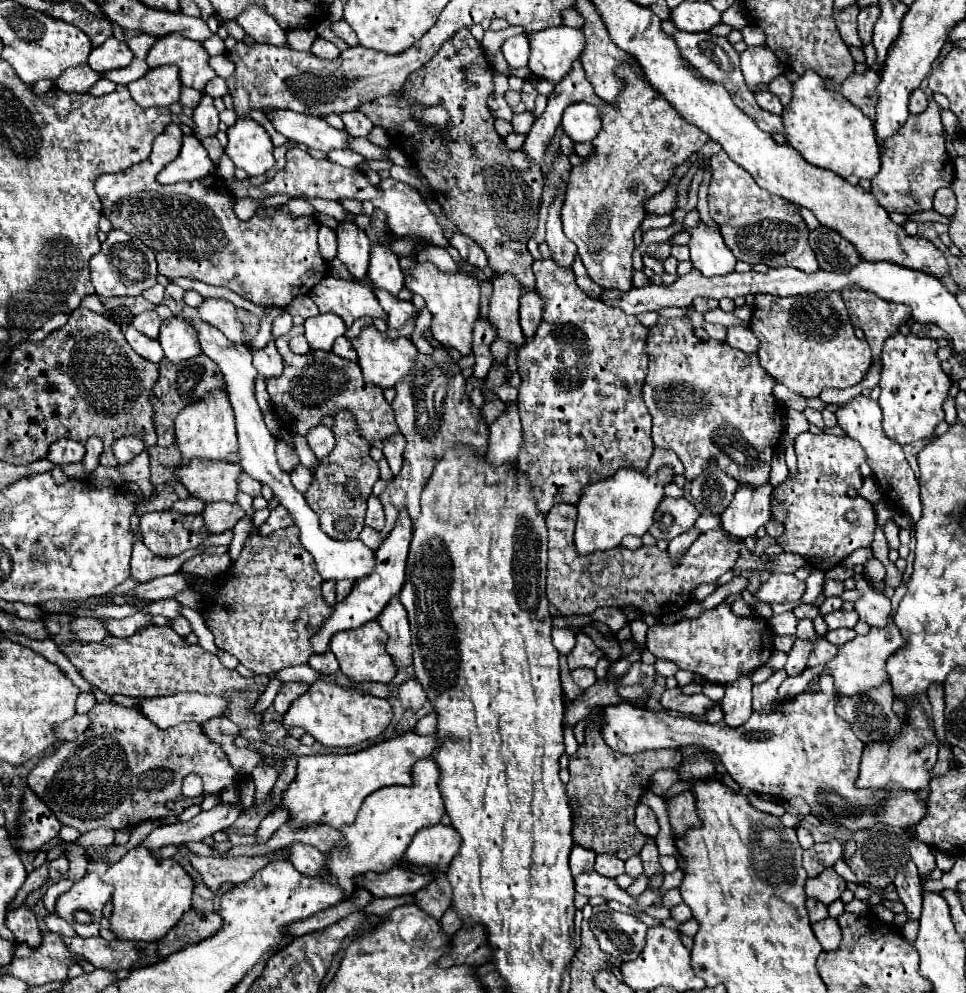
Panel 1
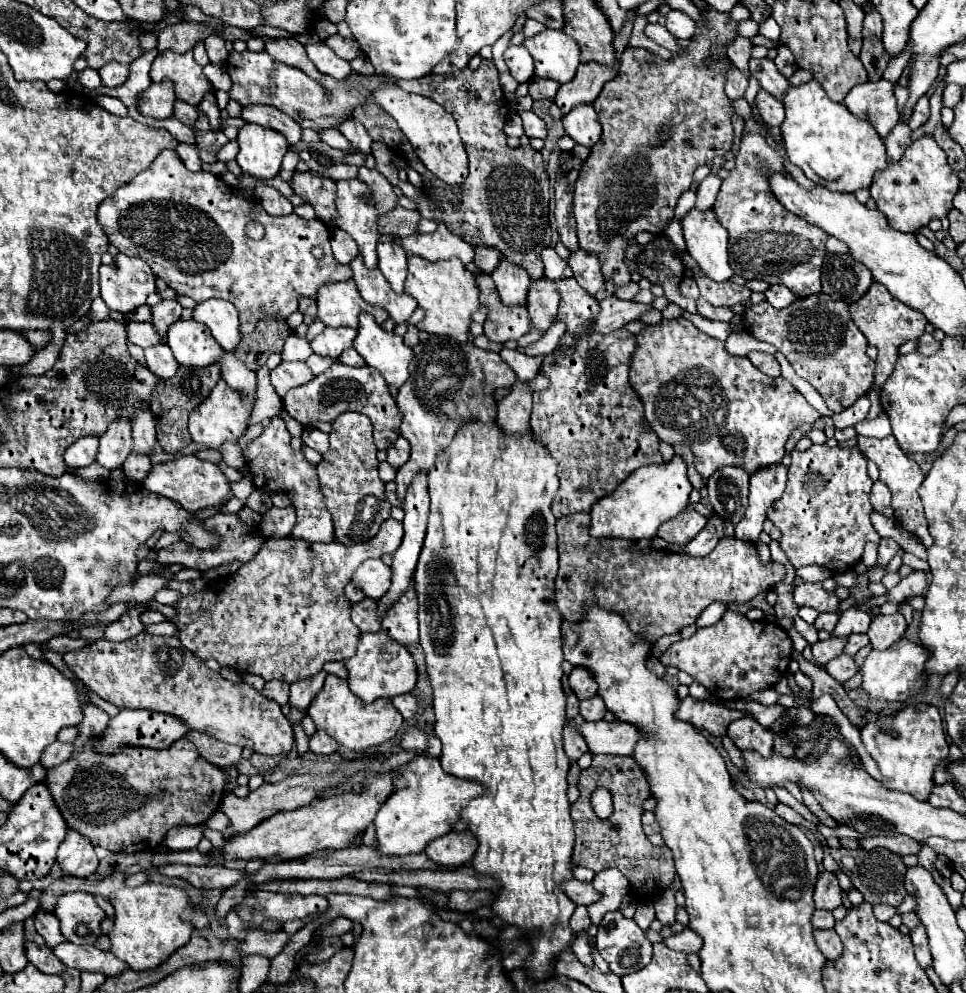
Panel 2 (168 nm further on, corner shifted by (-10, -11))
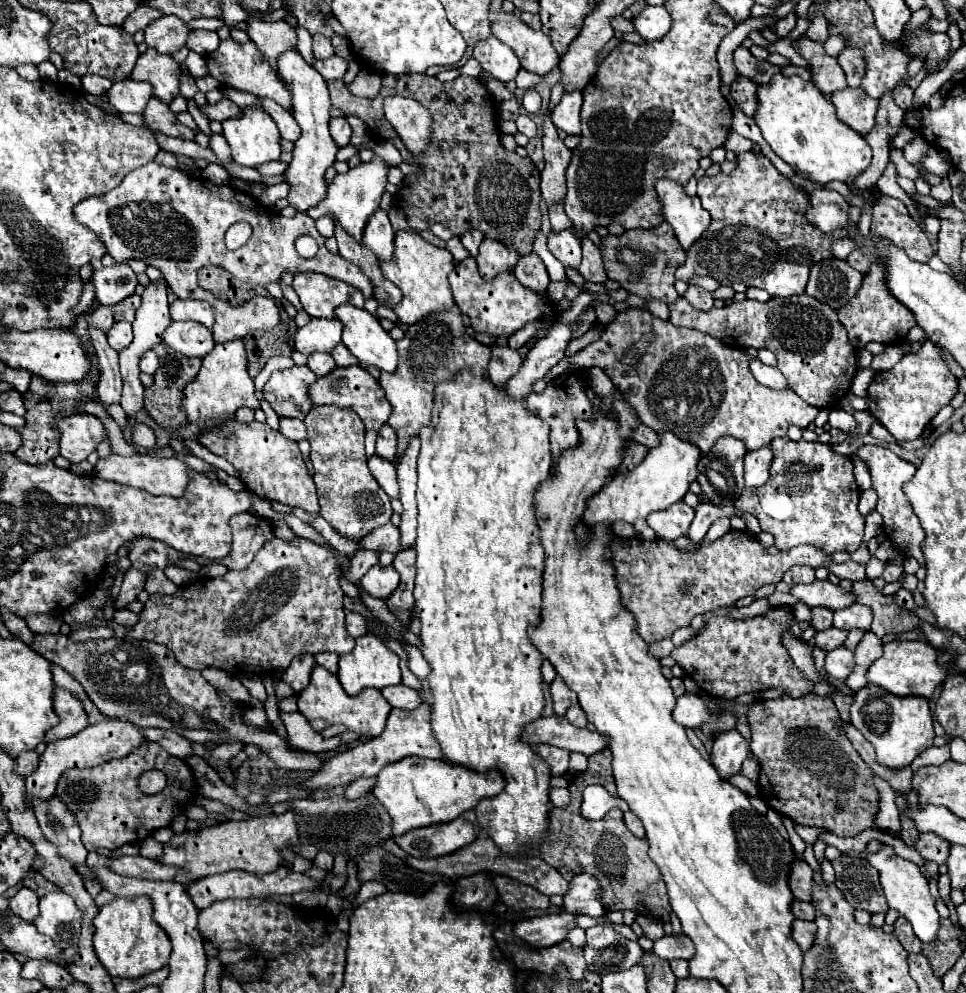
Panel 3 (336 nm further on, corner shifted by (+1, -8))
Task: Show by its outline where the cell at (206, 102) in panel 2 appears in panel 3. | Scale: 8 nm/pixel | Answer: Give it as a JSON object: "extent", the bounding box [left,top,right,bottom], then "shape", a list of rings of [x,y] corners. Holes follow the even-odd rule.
{"extent":[180,74,198,100],"shape":[[[182,74],[182,80],[180,80],[180,94],[186,98],[186,100],[192,100],[198,92],[198,86],[194,84],[194,78],[188,76],[188,74]]]}

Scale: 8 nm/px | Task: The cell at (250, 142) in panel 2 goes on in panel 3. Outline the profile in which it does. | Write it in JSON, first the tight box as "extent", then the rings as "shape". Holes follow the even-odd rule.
{"extent":[222,108,280,168],"shape":[[[244,108],[244,116],[224,120],[222,126],[236,164],[256,168],[280,158],[280,132],[262,108]]]}

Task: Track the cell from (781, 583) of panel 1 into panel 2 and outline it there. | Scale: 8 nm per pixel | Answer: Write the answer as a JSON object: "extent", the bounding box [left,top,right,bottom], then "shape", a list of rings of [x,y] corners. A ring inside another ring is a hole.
{"extent":[795,583,841,613],"shape":[[[803,583],[795,587],[795,603],[799,607],[813,607],[823,613],[839,611],[841,599],[835,595],[835,591],[825,591],[821,583]]]}

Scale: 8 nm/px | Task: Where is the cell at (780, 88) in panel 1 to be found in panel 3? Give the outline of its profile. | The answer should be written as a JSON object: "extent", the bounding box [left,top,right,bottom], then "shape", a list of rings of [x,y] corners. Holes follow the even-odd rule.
{"extent":[734,46,770,80],"shape":[[[738,46],[736,48],[736,52],[734,52],[734,64],[738,68],[738,74],[740,76],[746,76],[750,80],[756,78],[756,76],[760,76],[760,74],[764,74],[770,68],[770,64],[766,60],[754,58],[750,54],[750,50],[744,48],[744,46]]]}

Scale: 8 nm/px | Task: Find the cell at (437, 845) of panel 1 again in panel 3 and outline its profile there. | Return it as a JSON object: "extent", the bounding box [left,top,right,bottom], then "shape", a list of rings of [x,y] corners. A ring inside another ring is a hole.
{"extent":[396,818,476,858],"shape":[[[456,818],[448,824],[416,828],[396,838],[396,844],[414,858],[438,858],[460,850],[476,840],[474,824]]]}

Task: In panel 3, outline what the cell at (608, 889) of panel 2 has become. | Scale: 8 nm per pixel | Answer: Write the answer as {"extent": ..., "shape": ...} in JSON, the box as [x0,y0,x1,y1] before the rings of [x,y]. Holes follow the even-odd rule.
{"extent":[564,874,606,918],"shape":[[[576,874],[570,882],[570,890],[564,896],[564,910],[586,914],[592,918],[604,916],[606,908],[600,902],[600,882],[592,874]]]}

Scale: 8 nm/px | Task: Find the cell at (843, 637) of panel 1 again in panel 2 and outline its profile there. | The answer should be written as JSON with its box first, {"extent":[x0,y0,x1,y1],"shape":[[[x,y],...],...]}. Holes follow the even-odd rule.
{"extent":[845,633,869,655],"shape":[[[859,633],[859,635],[851,635],[849,637],[849,643],[845,645],[845,653],[849,653],[849,655],[855,655],[861,647],[865,647],[865,645],[869,645],[869,637],[865,635],[865,633]]]}

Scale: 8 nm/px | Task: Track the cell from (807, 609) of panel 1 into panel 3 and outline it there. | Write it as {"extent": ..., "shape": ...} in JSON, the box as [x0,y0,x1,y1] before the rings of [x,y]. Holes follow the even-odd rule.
{"extent":[810,608,832,632],"shape":[[[812,608],[810,624],[812,624],[812,628],[816,632],[828,630],[832,626],[832,610],[828,610],[828,608]]]}

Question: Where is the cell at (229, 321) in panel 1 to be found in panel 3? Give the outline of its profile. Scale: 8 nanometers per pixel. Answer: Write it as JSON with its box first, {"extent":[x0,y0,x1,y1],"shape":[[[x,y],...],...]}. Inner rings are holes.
{"extent":[170,300,216,330],"shape":[[[176,300],[170,304],[170,316],[172,320],[194,320],[204,324],[208,330],[212,330],[216,322],[214,306],[202,300]]]}

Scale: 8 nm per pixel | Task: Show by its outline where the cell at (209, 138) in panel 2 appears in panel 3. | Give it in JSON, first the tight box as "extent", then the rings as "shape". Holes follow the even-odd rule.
{"extent":[144,98,195,141],"shape":[[[150,98],[146,112],[144,112],[144,120],[150,130],[160,130],[168,136],[178,136],[178,138],[189,141],[193,141],[195,138],[194,130],[178,122],[178,118],[170,110],[170,106],[166,102],[160,102],[158,98]]]}

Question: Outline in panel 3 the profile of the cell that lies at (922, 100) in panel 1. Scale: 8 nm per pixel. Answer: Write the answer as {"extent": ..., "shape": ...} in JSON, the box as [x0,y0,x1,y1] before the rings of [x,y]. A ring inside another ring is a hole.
{"extent":[894,86,912,112],"shape":[[[896,86],[894,88],[894,100],[904,112],[910,110],[910,106],[912,106],[912,88],[910,86]]]}

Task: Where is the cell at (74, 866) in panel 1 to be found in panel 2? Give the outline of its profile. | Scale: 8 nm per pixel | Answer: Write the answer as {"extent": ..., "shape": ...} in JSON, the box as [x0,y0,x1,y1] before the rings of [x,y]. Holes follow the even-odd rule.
{"extent":[57,827,99,877],"shape":[[[69,827],[67,835],[57,851],[57,863],[61,865],[63,875],[87,877],[87,875],[95,873],[99,859],[93,851],[91,841],[87,841],[87,837],[83,837],[79,831]]]}

